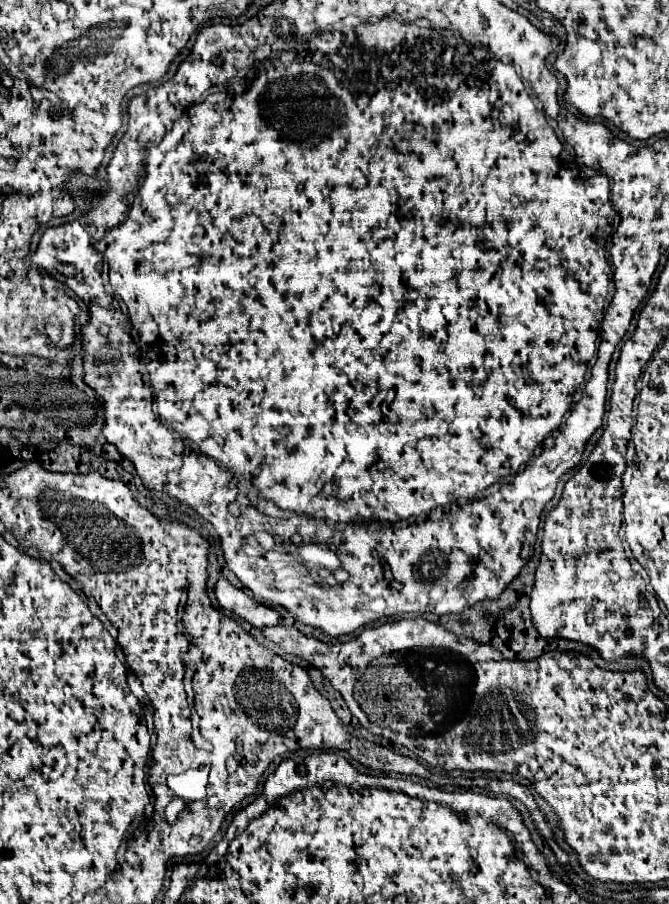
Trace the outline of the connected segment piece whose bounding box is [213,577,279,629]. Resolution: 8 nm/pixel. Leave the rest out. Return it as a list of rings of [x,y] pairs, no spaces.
[[[219,577],[213,591],[215,591],[215,597],[217,597],[223,611],[227,611],[229,615],[235,615],[239,619],[245,619],[253,627],[261,629],[261,627],[269,627],[269,625],[279,623],[279,613],[275,609],[271,609],[265,603],[255,601],[253,597],[249,597],[241,589],[233,587],[225,577]]]

